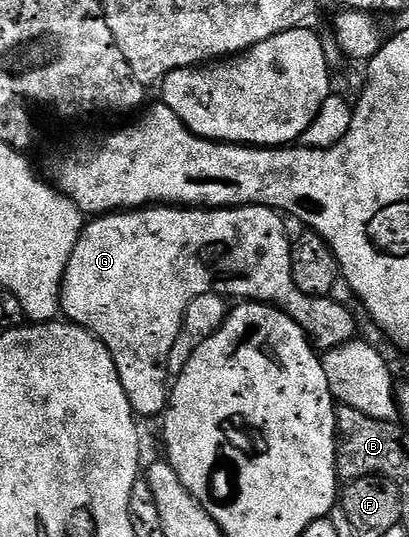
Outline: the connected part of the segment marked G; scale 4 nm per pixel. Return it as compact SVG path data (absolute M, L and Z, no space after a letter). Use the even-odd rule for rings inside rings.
M246 204L243 208L195 208L192 206L146 206L136 210L122 210L112 214L101 214L96 218L90 219L85 227L81 229L81 237L67 262L65 271L65 283L61 285L61 310L66 321L85 328L88 332L93 333L97 339L107 346L115 366L119 370L119 378L123 390L127 394L127 402L131 402L134 413L138 417L157 416L168 409L169 393L171 391L170 374L169 374L169 355L171 346L175 346L175 338L179 338L179 330L183 326L183 318L187 314L187 306L195 302L203 294L211 290L209 284L209 272L217 276L221 272L220 291L226 297L241 296L245 292L244 299L249 302L271 302L273 307L282 308L283 311L295 321L299 327L304 330L305 335L309 338L309 343L322 353L330 352L333 348L341 348L348 344L350 340L358 335L357 320L341 304L336 304L333 298L322 298L320 296L308 296L295 286L295 278L291 274L291 236L285 233L286 221L274 209L264 208L261 204Z

